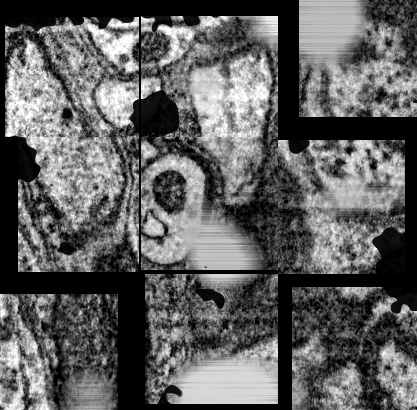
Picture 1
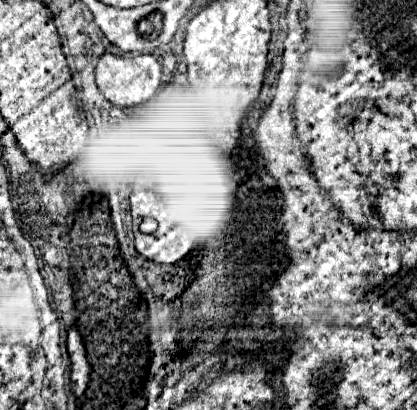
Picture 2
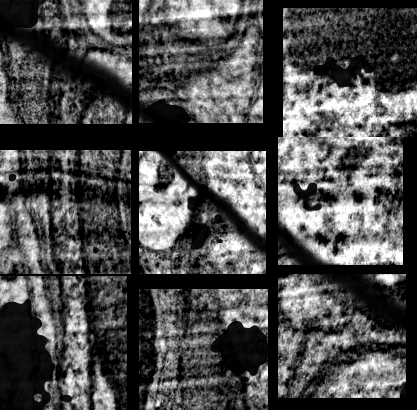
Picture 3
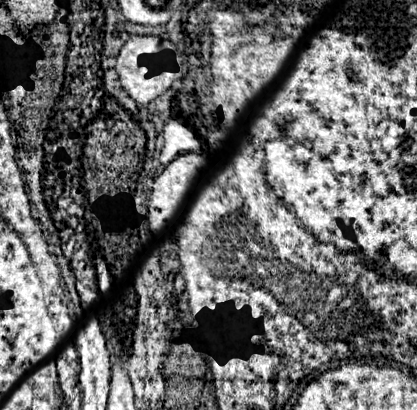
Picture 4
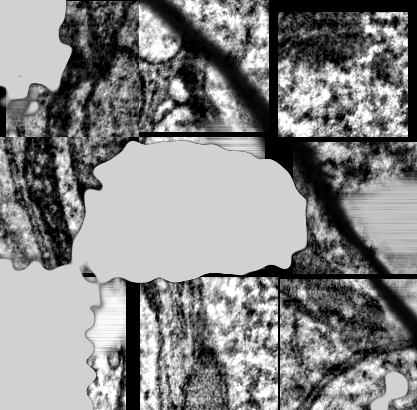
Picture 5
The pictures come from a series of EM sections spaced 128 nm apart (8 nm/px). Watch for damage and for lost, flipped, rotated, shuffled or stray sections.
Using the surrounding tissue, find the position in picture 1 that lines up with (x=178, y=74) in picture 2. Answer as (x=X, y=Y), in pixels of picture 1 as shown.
(x=180, y=89)

